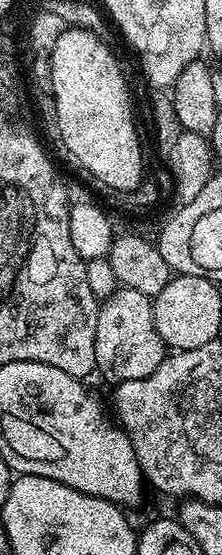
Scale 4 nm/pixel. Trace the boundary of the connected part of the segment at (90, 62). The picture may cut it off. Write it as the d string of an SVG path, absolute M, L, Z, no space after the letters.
M71 26L52 49L49 90L54 96L55 113L65 150L94 179L99 179L111 192L136 189L143 181L142 147L134 128L134 107L130 104L130 87L118 59L105 47L101 38L82 28Z

